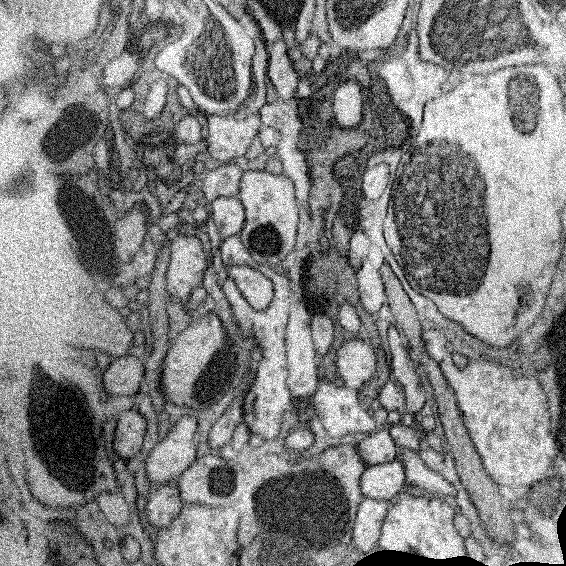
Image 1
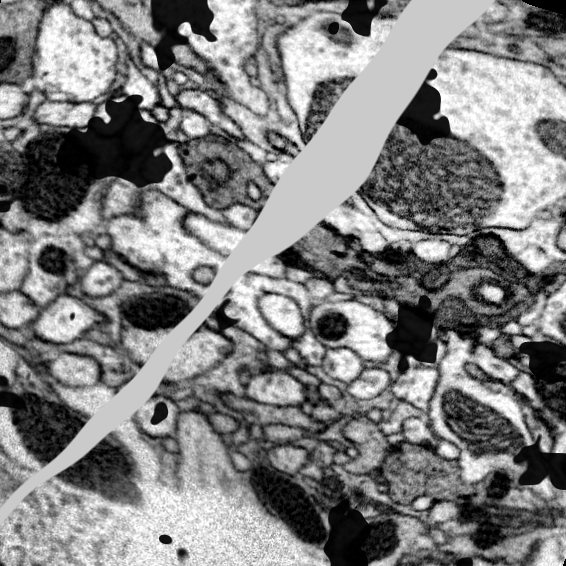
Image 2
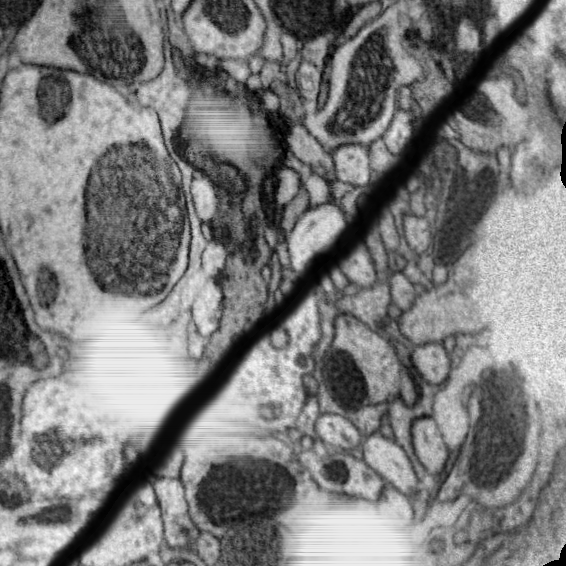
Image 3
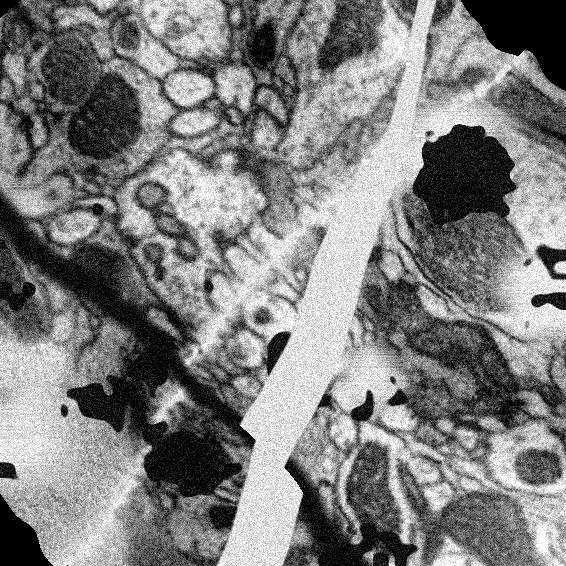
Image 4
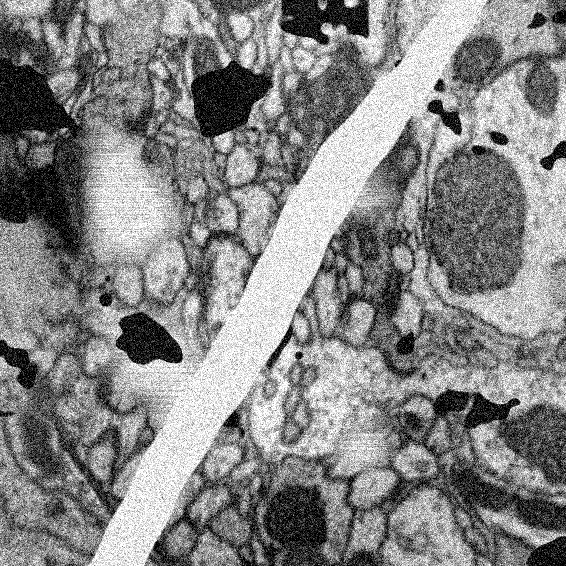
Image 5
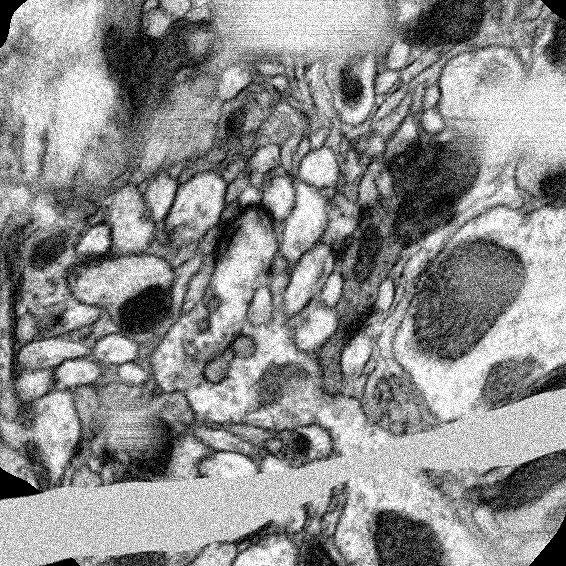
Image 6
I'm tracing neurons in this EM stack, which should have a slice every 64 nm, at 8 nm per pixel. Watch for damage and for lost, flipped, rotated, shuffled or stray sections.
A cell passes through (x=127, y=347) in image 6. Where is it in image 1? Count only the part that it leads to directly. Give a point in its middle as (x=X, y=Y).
(x=220, y=433)

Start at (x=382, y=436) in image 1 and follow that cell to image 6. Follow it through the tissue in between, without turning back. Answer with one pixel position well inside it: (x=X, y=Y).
(x=214, y=439)

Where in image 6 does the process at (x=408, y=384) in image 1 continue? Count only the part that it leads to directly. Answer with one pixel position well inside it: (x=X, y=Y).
(x=316, y=504)

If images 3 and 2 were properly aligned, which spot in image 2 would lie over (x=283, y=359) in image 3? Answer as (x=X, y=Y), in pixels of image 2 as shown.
(x=183, y=265)

